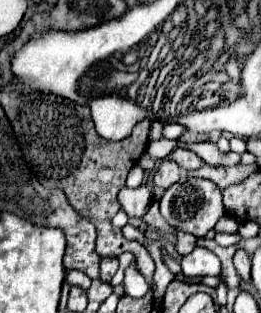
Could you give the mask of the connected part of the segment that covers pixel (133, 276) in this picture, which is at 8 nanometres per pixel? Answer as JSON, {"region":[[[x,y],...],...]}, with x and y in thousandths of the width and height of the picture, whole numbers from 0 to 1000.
{"region":[[[517,827],[506,837],[506,847],[475,866],[475,936],[483,942],[506,942],[506,949],[552,949],[559,930],[575,923],[575,911],[559,904],[559,891],[544,885],[544,872],[521,859]]]}

